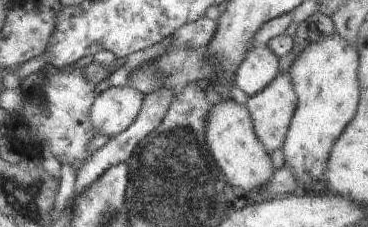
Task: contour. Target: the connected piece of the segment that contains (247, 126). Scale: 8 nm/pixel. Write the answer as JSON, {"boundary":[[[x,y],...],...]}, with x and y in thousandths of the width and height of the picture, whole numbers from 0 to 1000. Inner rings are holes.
{"boundary":[[[620,441],[573,471],[560,524],[560,621],[573,692],[620,789],[620,806],[658,824],[668,859],[688,868],[739,789],[750,744],[736,683],[723,674],[723,656],[696,604],[679,493],[666,463]]]}

